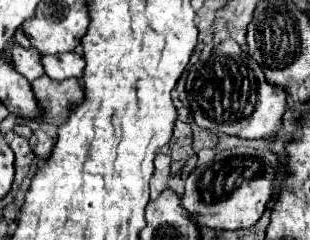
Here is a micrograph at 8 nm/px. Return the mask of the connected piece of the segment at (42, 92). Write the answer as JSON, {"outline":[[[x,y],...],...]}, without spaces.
{"outline":[[[41,76],[41,80],[35,80],[33,92],[45,110],[43,122],[61,126],[69,120],[73,106],[81,104],[85,98],[83,92],[83,80],[81,78],[67,78],[67,80],[51,80],[49,76]]]}

